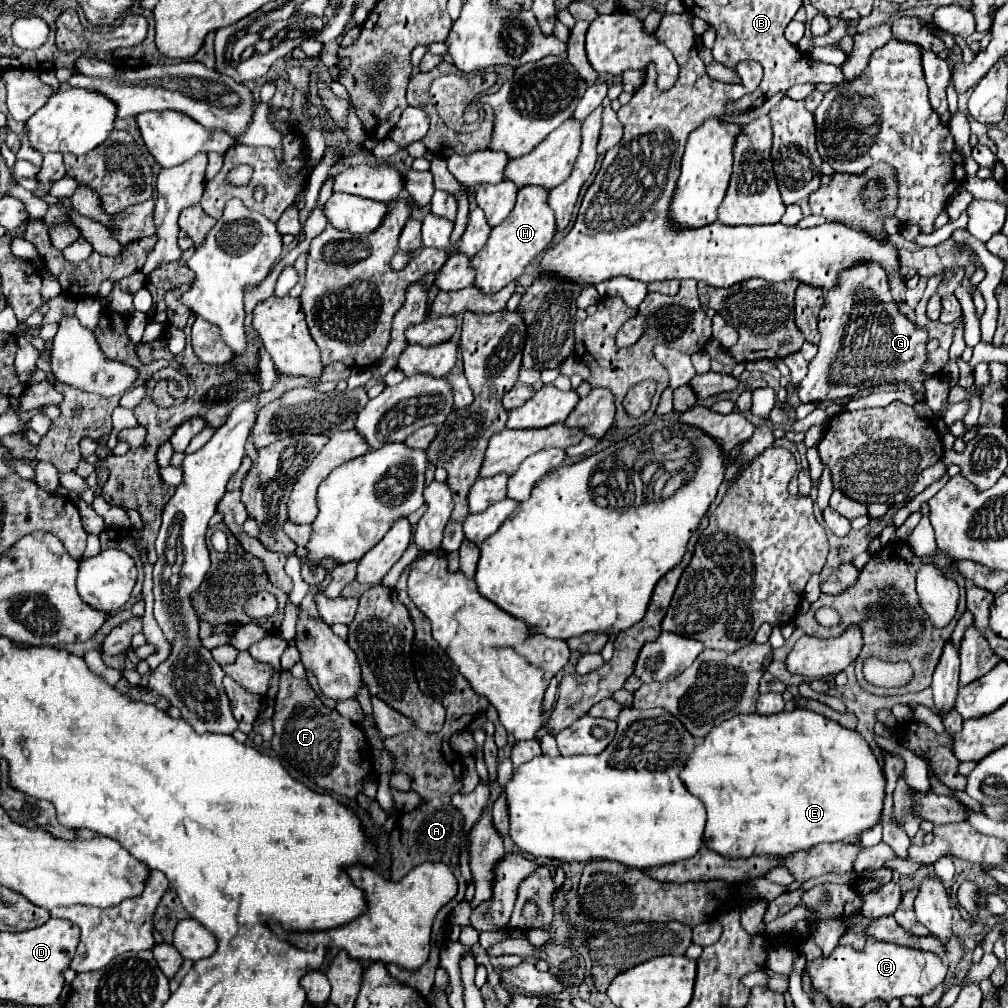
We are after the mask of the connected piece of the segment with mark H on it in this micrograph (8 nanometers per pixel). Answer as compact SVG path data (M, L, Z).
M540 185L520 187L518 201L512 213L492 229L488 243L482 247L480 253L474 255L472 259L472 267L476 269L474 285L478 285L484 293L496 293L510 281L516 281L528 267L528 263L534 261L552 243L552 237L556 235L558 227L554 211L548 205L548 193L550 191Z

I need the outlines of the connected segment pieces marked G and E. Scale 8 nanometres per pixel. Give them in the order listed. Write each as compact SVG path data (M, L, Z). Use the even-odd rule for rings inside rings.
M870 263L844 271L836 289L826 293L818 323L822 335L818 353L810 361L808 375L798 385L798 397L802 403L826 401L830 385L838 383L840 387L846 385L846 395L872 387L890 389L906 383L924 399L924 383L930 379L930 375L922 371L928 361L924 351L928 329L916 325L898 311L898 305L890 295L888 277L880 271L880 265Z
M796 707L794 711L782 711L776 715L734 715L732 719L720 723L714 727L708 737L704 737L698 745L696 751L690 755L688 763L684 765L684 771L680 771L680 779L684 779L684 785L688 791L698 795L704 801L704 807L708 811L708 821L706 821L706 837L710 837L708 847L728 855L728 857L750 857L750 855L790 855L792 851L808 849L818 843L836 843L836 841L850 841L860 837L864 831L872 829L880 821L880 813L884 809L884 797L886 797L886 777L884 771L870 749L870 745L864 741L864 737L856 729L842 727L838 721L828 719L820 713L812 713L808 709Z

